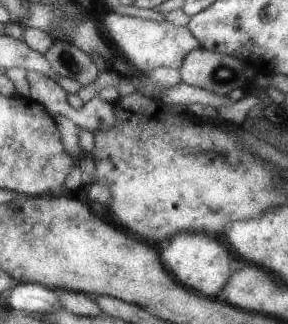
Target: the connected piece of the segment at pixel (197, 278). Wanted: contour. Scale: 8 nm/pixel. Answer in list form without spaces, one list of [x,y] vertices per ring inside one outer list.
[[[180,232],[172,236],[170,238],[170,245],[160,251],[159,258],[161,264],[178,283],[207,298],[220,297],[221,287],[227,282],[232,270],[228,267],[228,263],[230,263],[230,249],[228,245],[220,237],[211,236],[202,232]]]

